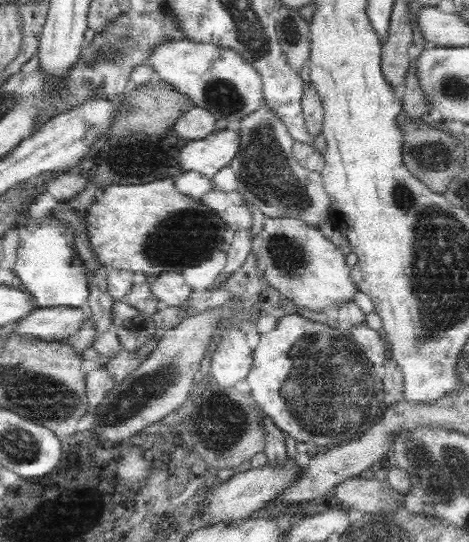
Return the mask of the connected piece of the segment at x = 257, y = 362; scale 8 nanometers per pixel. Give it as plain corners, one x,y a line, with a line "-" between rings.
285,315
279,319
277,329
261,334
258,344
253,351
252,366
245,381
250,387
255,405
282,432
297,442
313,441
313,445
321,445
327,449
345,445
362,434
361,427
375,408
375,393
382,389
382,379
371,369
368,359
349,336
299,315

